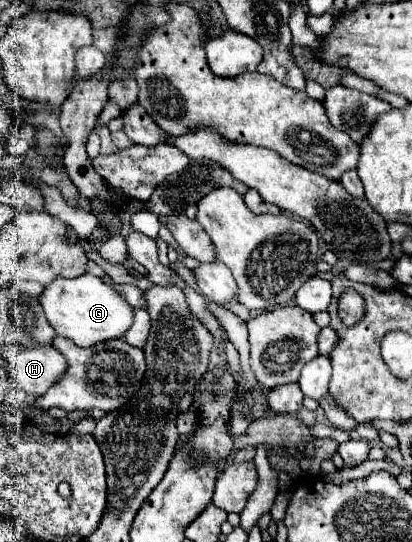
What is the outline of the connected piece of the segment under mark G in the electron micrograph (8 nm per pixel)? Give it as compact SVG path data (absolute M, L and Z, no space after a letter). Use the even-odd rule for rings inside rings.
M90 273L74 279L54 279L40 295L40 305L56 335L74 341L78 347L92 347L110 339L122 339L134 317L134 307L110 283Z

